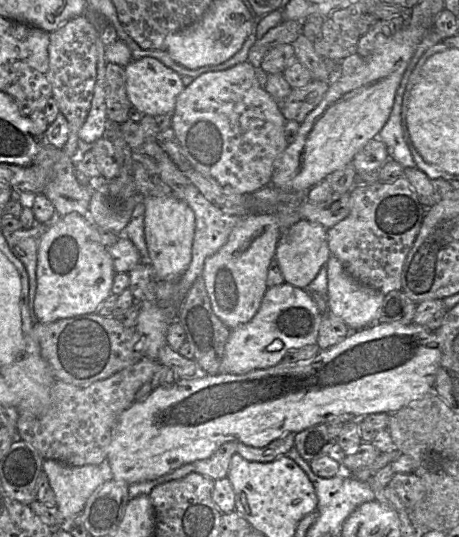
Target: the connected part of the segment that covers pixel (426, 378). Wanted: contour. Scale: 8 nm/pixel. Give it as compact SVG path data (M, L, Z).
M375 322L350 332L338 344L321 350L314 358L301 364L280 362L243 375L219 373L180 379L170 386L153 390L142 402L134 401L120 415L106 460L112 478L132 484L152 480L182 465L207 459L227 442L261 448L286 433L298 433L318 424L359 423L368 414L394 413L433 391L440 361L441 347L434 331L415 323Z

